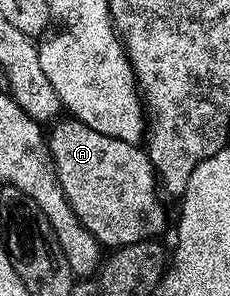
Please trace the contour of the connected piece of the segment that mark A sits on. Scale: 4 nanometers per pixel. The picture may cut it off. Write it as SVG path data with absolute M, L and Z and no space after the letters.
M59 118L49 125L48 147L50 149L50 161L54 164L54 173L58 179L58 185L60 185L64 190L64 194L68 198L68 202L72 206L72 210L76 214L78 221L82 223L83 228L89 230L89 232L98 239L99 245L113 250L128 246L132 242L153 240L161 237L161 232L166 228L166 212L162 209L161 202L158 201L158 196L160 197L160 181L154 174L154 167L150 161L150 156L146 153L145 147L136 144L129 144L128 142L120 142L120 138L108 138L104 134L100 134L96 130L92 130L84 122L80 122L73 118Z

